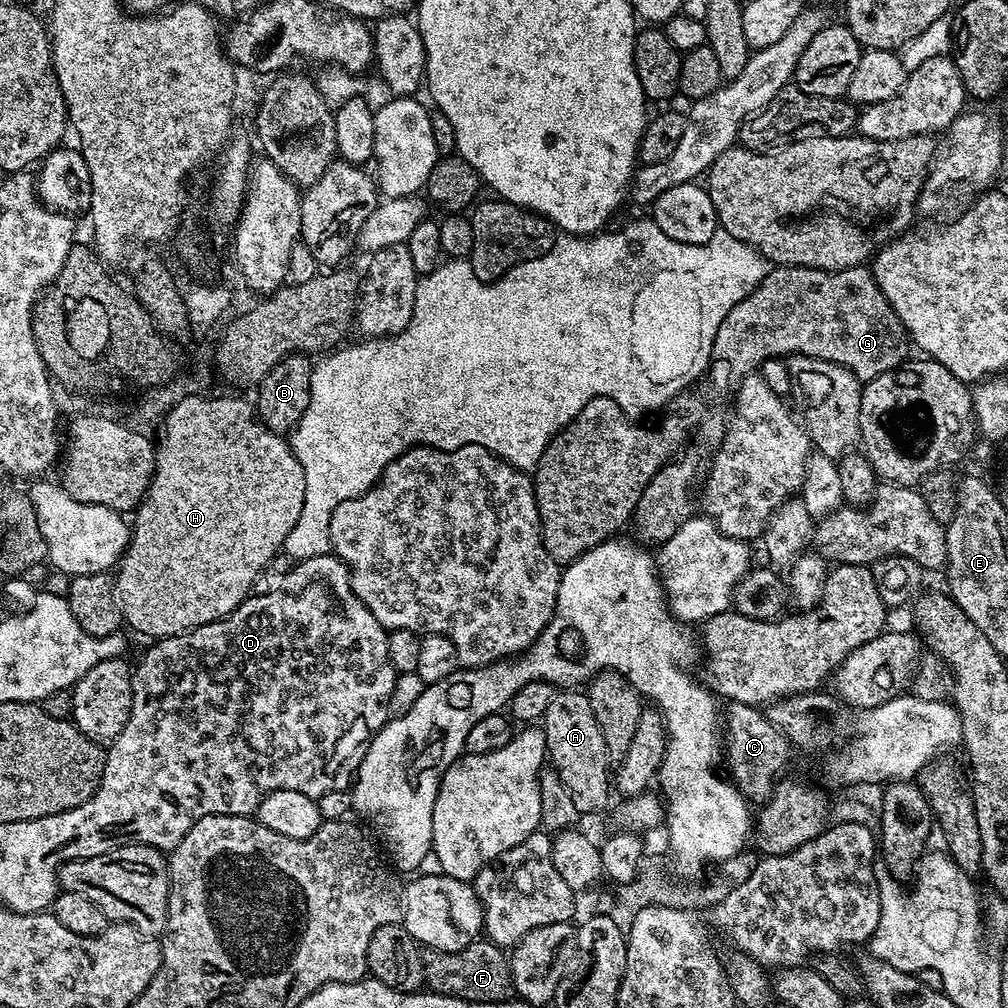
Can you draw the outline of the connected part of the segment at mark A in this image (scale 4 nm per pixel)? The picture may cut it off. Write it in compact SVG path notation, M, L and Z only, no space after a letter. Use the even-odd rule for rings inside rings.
M580 690L557 691L554 702L546 706L542 731L547 759L562 778L576 809L582 814L602 811L608 804L608 792L610 796L610 761L587 695Z

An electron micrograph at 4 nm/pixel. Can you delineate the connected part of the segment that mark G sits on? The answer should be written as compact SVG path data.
M793 264L772 266L760 280L759 286L746 298L742 298L742 302L734 305L726 318L722 318L722 326L718 326L718 334L714 334L712 353L704 377L691 389L684 389L679 396L673 396L671 402L665 405L658 423L668 424L668 420L677 420L680 417L684 431L690 434L697 427L697 421L711 411L710 406L722 403L727 396L729 399L732 389L741 380L755 373L766 361L773 358L806 355L824 359L850 369L865 384L878 374L901 367L909 359L908 348L910 349L910 337L904 331L904 323L876 285L867 267L827 272Z

